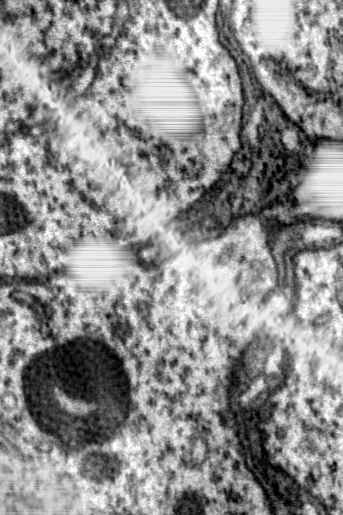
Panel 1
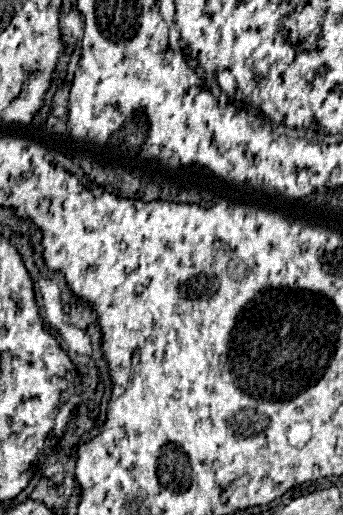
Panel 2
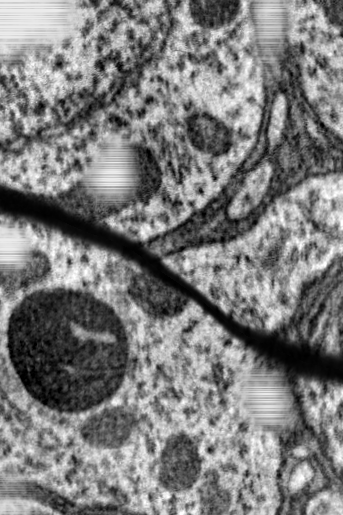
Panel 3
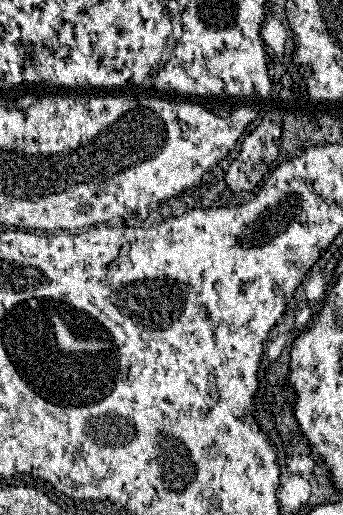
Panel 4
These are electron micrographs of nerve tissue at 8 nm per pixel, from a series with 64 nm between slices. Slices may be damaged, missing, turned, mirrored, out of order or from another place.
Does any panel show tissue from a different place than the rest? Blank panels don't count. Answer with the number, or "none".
none

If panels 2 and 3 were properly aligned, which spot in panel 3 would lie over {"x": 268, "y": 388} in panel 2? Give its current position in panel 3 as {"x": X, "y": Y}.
{"x": 82, "y": 392}

